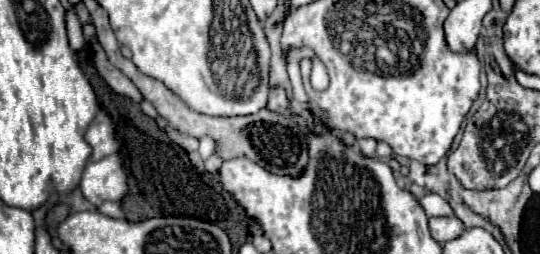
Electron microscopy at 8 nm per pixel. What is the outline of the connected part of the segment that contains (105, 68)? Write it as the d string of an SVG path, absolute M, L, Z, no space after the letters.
M92 44L94 48L94 64L100 72L100 76L106 80L106 84L116 92L116 94L122 94L134 102L142 102L144 96L140 94L140 90L134 86L134 82L130 78L126 78L124 74L120 74L120 70L116 70L116 66L112 66L108 62L108 56L104 54L102 46L100 44Z

